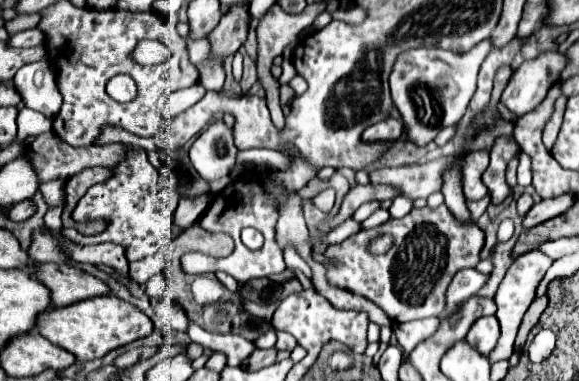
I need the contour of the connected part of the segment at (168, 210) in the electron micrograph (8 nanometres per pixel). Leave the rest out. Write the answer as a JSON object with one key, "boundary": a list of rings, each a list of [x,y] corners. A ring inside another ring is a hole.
{"boundary":[[[133,150],[133,154],[129,154],[127,160],[117,166],[117,170],[113,170],[113,178],[89,188],[89,192],[81,198],[77,206],[79,222],[87,222],[103,216],[109,220],[107,230],[95,236],[83,236],[77,230],[65,228],[63,234],[71,242],[81,246],[101,244],[101,242],[119,244],[125,248],[125,258],[133,262],[151,254],[153,248],[167,246],[173,238],[181,234],[181,228],[175,224],[175,218],[173,218],[177,210],[177,202],[179,202],[177,190],[161,182],[159,172],[147,160],[147,154],[143,150]]]}

